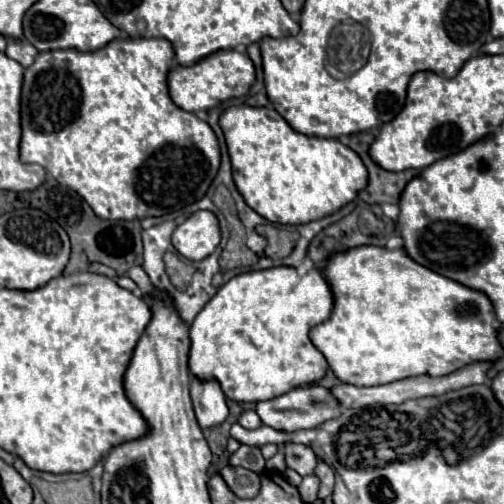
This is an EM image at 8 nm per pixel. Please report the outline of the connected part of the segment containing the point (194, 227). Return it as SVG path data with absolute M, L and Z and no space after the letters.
M197 211L173 231L173 247L189 261L201 261L219 245L219 221L211 211Z

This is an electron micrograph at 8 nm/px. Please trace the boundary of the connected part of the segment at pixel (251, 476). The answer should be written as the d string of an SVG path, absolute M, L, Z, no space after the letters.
M227 465L221 469L219 473L223 477L223 481L229 485L231 493L235 497L241 497L241 499L249 499L249 497L255 497L257 491L259 491L259 473L253 473L253 471L245 471L243 467L233 467L233 465Z

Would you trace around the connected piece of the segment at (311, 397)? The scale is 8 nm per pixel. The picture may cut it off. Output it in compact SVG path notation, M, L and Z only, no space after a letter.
M313 385L313 387L299 387L293 389L285 395L279 395L275 399L267 399L267 401L259 401L255 405L257 415L261 417L261 421L269 427L275 429L285 429L285 431L297 431L297 429L315 429L319 425L323 425L329 419L335 419L341 415L339 403L337 399L329 393L329 389Z

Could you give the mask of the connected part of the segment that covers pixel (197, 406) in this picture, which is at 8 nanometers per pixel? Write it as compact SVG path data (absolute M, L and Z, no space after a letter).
M193 377L191 379L191 399L193 399L193 409L195 409L201 429L215 427L223 423L229 415L225 393L219 381L213 381L213 379L201 381Z

